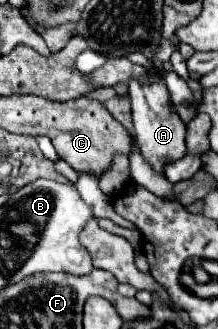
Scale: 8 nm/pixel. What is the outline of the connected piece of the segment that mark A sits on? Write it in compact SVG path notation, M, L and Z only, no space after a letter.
M149 72L153 78L151 84L141 84L135 78L129 82L129 96L133 106L133 124L135 124L135 140L139 144L139 150L143 156L147 156L147 164L151 162L151 168L157 168L159 174L163 174L163 168L171 160L179 160L185 156L185 124L181 122L179 114L173 108L173 102L169 98L165 82Z

